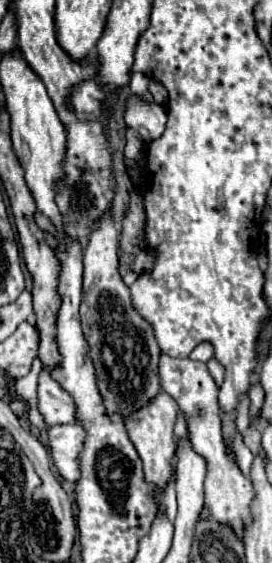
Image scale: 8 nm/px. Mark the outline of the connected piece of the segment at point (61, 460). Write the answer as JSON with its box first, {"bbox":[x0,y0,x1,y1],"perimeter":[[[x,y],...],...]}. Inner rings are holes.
{"bbox":[48,423,86,481],"perimeter":[[[80,423],[76,425],[54,425],[48,431],[52,459],[60,475],[66,481],[80,479],[80,453],[84,449],[86,431]]]}

